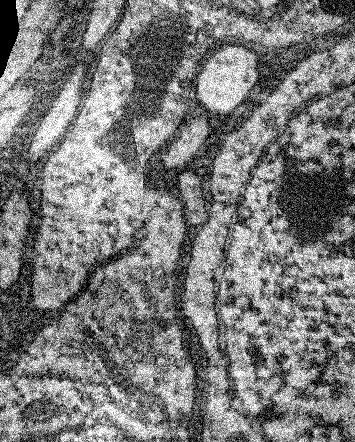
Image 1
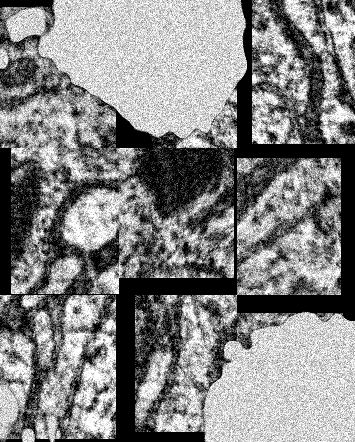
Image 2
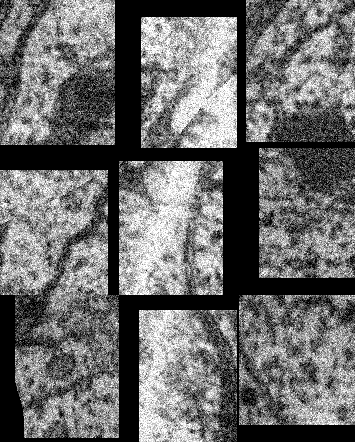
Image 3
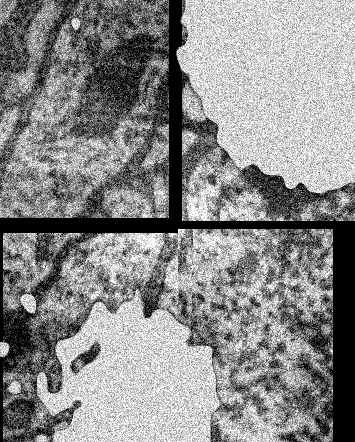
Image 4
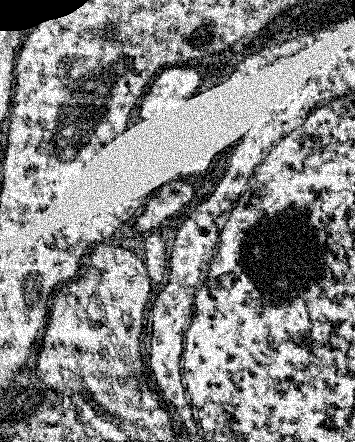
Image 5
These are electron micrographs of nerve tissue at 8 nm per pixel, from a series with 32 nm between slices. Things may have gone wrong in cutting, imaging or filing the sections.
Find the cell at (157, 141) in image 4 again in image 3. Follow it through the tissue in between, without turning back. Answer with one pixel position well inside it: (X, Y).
(194, 143)

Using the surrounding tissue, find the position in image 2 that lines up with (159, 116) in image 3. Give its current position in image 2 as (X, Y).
(51, 223)

